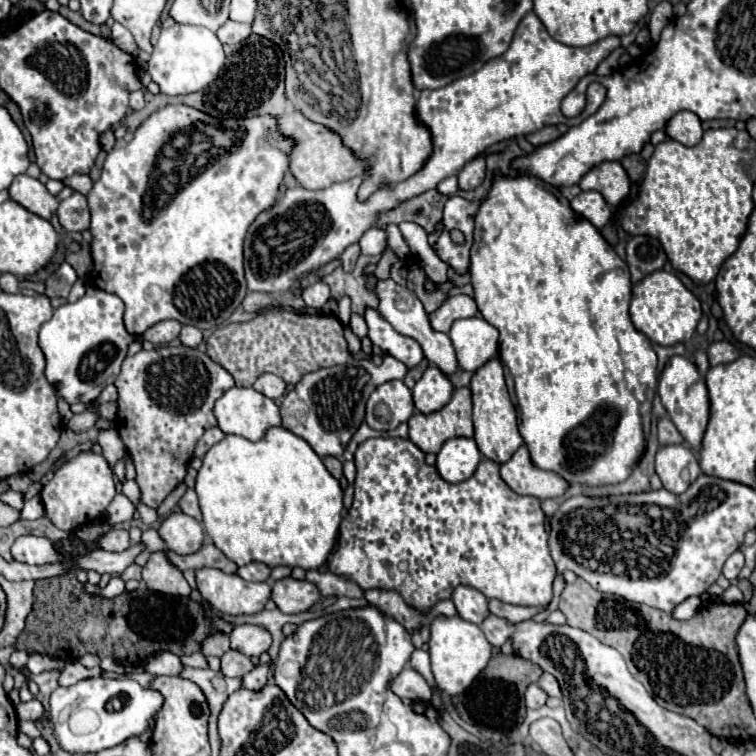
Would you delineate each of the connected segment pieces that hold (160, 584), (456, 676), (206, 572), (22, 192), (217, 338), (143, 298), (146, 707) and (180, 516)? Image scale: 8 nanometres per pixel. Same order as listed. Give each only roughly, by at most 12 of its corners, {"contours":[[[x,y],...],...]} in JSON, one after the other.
{"contours":[[[151,553],[143,581],[151,591],[185,597],[183,573],[165,553]],[[431,621],[435,681],[459,695],[487,667],[491,645],[479,625]],[[199,569],[201,597],[225,615],[255,615],[269,583]],[[17,175],[11,199],[31,213],[51,219],[59,201],[74,190],[64,186],[58,197],[29,175]],[[273,309],[219,327],[207,355],[251,387],[345,363],[337,317]],[[151,113],[89,191],[89,283],[217,329],[295,141]],[[83,679],[49,697],[67,753],[153,727],[163,697],[133,679]],[[171,513],[159,533],[179,555],[199,551],[203,525],[185,513]]]}

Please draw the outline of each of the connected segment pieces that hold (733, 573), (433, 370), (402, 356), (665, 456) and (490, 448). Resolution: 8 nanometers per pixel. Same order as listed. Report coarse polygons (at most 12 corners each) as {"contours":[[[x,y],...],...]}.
{"contours":[[[741,551],[725,561],[723,575],[737,579],[745,563]],[[429,365],[413,389],[425,415],[449,403],[451,379]],[[365,309],[369,339],[413,369],[417,341],[397,333],[375,309]],[[685,445],[661,447],[655,471],[681,495],[701,473]],[[499,357],[473,373],[477,447],[503,463],[523,445]]]}

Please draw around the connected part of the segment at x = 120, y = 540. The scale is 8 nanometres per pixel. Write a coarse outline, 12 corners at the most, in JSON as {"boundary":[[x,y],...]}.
{"boundary":[[109,529],[99,539],[105,551],[125,551],[129,533]]}

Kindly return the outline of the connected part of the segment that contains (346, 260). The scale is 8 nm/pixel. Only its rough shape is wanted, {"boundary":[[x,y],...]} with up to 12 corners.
{"boundary":[[359,243],[343,251],[345,271],[353,271],[355,261],[361,255]]}

